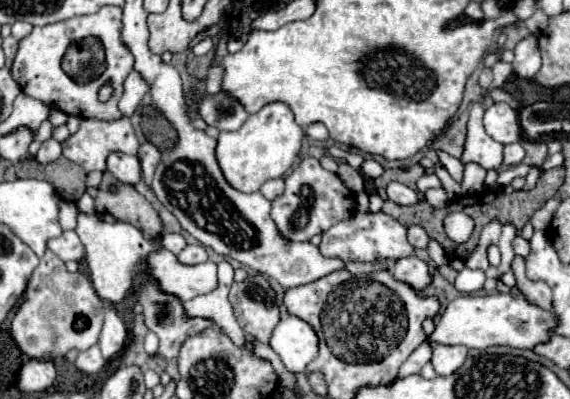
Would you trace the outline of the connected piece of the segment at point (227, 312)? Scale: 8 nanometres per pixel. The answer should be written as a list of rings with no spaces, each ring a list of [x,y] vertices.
[[[221,261],[219,263],[219,287],[211,291],[211,295],[199,295],[187,301],[185,307],[187,307],[187,315],[207,315],[207,319],[215,319],[215,325],[223,333],[227,333],[235,345],[239,345],[243,343],[245,333],[239,327],[233,315],[233,307],[227,299],[231,283],[233,283],[233,267],[229,261]]]

